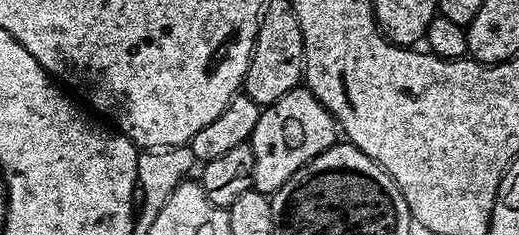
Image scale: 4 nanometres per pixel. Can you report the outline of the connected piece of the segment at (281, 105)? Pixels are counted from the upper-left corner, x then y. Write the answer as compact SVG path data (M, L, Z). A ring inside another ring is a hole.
M305 86L293 88L284 98L265 105L260 114L260 122L256 122L256 130L252 130L249 138L249 146L252 150L252 188L255 192L273 194L300 170L312 158L316 158L324 150L328 150L333 144L339 143L340 129L334 115L321 104L310 89Z

